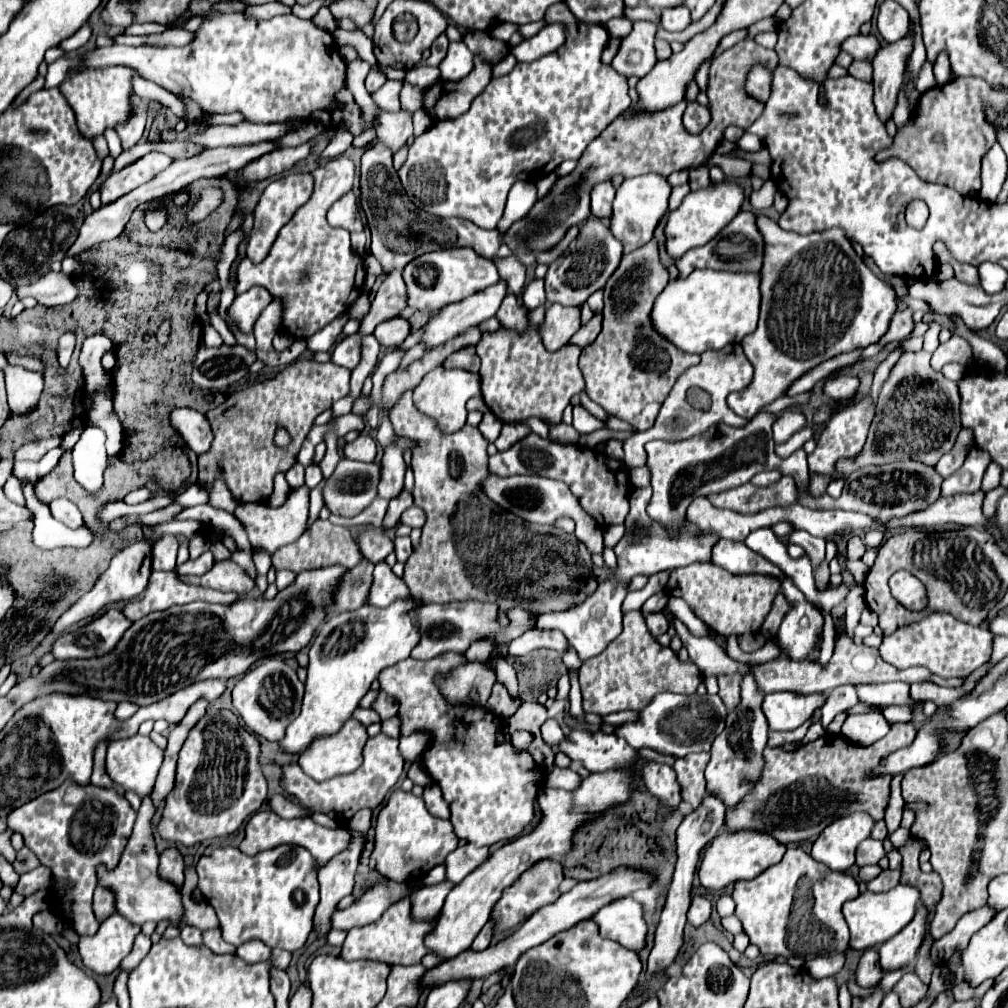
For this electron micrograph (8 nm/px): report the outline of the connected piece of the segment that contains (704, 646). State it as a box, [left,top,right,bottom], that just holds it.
[674,621,746,677]

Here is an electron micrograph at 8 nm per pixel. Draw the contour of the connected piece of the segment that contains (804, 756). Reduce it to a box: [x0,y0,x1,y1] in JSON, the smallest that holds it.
[726,723,916,843]

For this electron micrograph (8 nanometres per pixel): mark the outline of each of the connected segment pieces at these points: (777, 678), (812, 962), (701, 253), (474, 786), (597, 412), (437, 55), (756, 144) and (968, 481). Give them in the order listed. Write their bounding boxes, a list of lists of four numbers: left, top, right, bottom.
[[754,629,932,693],[804,953,845,979],[676,211,764,279],[378,653,544,845],[579,390,608,422],[416,33,448,66],[738,133,762,151],[942,449,990,493]]

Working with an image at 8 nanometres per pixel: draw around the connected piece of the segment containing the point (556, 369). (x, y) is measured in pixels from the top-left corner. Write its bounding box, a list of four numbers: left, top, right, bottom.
[476,307,584,423]

